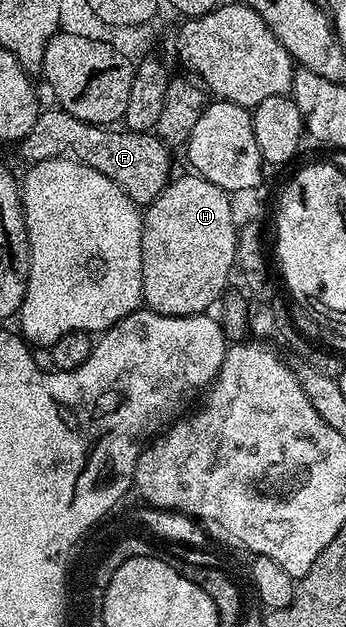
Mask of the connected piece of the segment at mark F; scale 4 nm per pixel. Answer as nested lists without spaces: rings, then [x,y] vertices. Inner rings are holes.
[[[41,111],[34,122],[30,134],[19,141],[20,156],[27,162],[37,160],[76,160],[79,164],[90,166],[119,188],[138,206],[151,204],[154,198],[164,189],[170,179],[172,164],[168,161],[169,149],[154,134],[119,130],[112,132],[111,127],[98,124],[87,124],[84,120],[74,118],[68,112]]]

